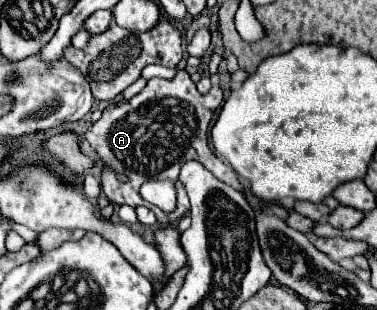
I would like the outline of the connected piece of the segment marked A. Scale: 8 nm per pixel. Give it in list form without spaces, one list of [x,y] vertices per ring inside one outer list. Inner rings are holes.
[[[182,70],[174,80],[162,80],[162,78],[152,78],[148,80],[146,88],[132,96],[130,100],[124,102],[114,102],[110,104],[102,118],[90,126],[86,132],[86,140],[94,148],[94,154],[98,162],[104,166],[102,172],[102,190],[106,198],[112,204],[128,204],[132,208],[136,206],[146,206],[152,210],[162,226],[168,226],[172,222],[178,222],[188,210],[190,210],[190,200],[186,194],[186,188],[182,182],[178,182],[178,174],[184,162],[196,160],[202,162],[206,170],[210,170],[220,182],[244,192],[238,176],[234,170],[224,164],[208,146],[208,130],[212,124],[214,114],[218,112],[222,104],[222,88],[214,82],[210,92],[204,96],[196,90],[196,84],[190,80],[188,72]],[[114,170],[128,174],[128,182],[120,182],[114,176]],[[146,180],[172,180],[176,182],[178,190],[178,206],[172,214],[162,212],[160,208],[152,206],[140,196],[140,186]]]

